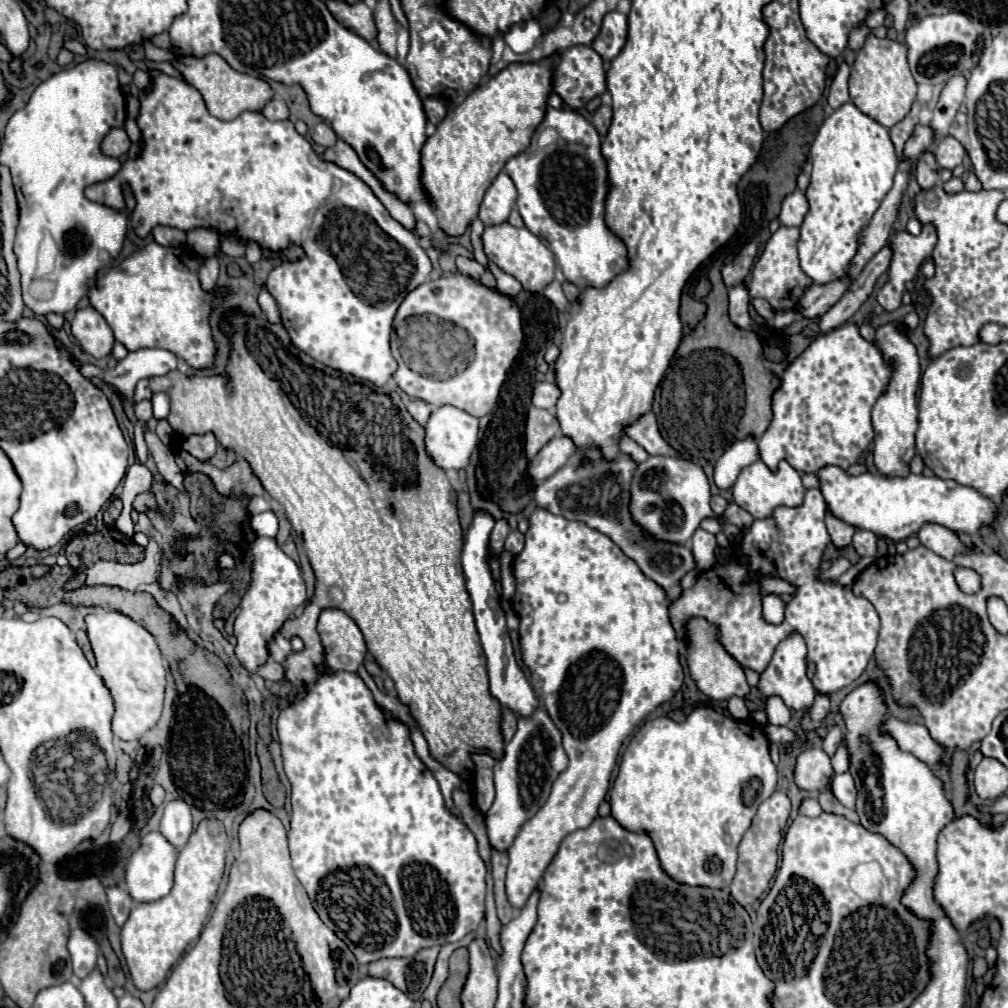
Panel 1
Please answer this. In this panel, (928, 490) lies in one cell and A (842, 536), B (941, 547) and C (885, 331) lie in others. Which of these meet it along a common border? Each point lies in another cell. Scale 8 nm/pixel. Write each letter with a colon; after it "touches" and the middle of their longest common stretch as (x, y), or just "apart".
A: touches (840, 518)
B: touches (938, 524)
C: touches (892, 475)

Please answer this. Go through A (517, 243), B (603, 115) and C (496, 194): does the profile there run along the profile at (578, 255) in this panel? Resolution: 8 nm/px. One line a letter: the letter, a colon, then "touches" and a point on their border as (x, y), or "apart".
A: touches (543, 243)
B: touches (595, 128)
C: touches (514, 184)

